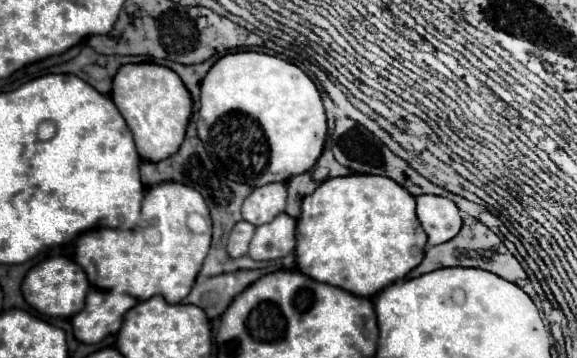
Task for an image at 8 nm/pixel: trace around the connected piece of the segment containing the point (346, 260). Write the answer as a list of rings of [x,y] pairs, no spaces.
[[[350,174],[342,178],[324,180],[316,192],[304,198],[302,216],[296,228],[296,262],[298,270],[312,276],[318,282],[344,288],[354,296],[370,298],[384,290],[386,286],[402,280],[410,270],[414,270],[424,258],[426,232],[422,230],[416,216],[414,196],[404,192],[400,184],[388,180],[386,176]]]

